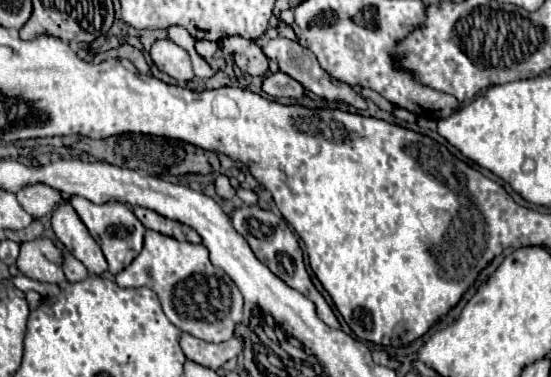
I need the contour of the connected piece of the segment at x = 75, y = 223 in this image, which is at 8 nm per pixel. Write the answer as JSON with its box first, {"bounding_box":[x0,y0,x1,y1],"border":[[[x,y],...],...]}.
{"bounding_box":[52,202,108,274],"border":[[[70,202],[58,204],[52,212],[52,230],[58,236],[58,240],[68,248],[68,252],[88,268],[88,272],[102,274],[108,270],[100,246],[94,242],[94,238],[90,236]]]}

